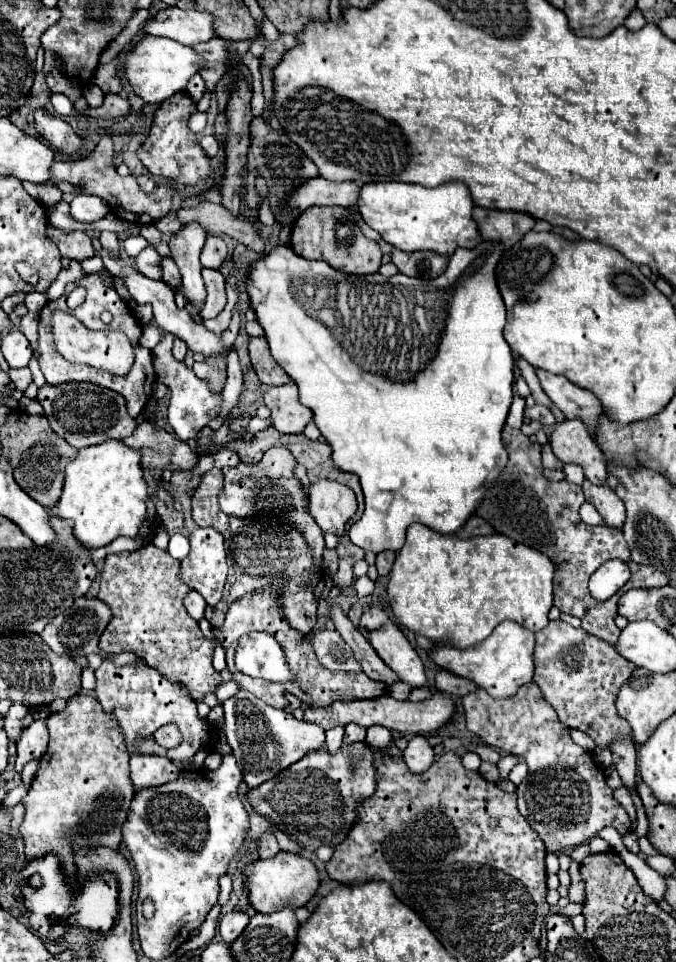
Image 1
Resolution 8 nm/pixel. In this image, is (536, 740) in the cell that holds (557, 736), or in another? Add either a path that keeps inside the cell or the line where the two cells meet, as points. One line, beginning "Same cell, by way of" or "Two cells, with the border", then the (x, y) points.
Same cell, by way of (546, 732)

